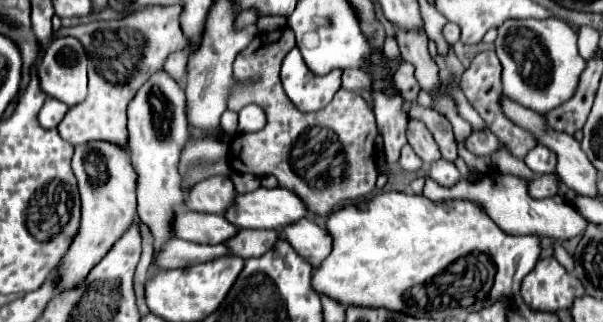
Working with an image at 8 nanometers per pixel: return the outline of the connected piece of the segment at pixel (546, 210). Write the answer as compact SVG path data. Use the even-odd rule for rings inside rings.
M488 173L490 181L460 181L458 185L444 189L436 185L430 177L424 183L424 197L430 201L446 201L446 199L466 199L478 203L488 217L510 235L538 235L538 237L554 237L556 241L566 241L580 235L586 229L586 219L561 196L553 198L532 199L528 195L528 183L514 175L496 175Z

